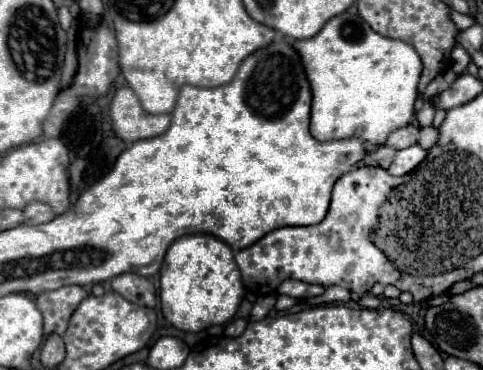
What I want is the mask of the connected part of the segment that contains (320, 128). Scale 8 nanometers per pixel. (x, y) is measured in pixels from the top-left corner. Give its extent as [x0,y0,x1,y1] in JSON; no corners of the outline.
[290,13,420,145]

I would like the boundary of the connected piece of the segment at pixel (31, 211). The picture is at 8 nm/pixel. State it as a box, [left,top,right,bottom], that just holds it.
[24,203,56,223]

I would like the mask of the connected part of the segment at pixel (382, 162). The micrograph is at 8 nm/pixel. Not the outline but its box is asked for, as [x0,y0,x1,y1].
[370,145,396,169]

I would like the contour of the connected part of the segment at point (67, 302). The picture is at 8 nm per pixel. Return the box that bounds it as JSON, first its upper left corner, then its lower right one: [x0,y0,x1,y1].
[36,285,88,337]

